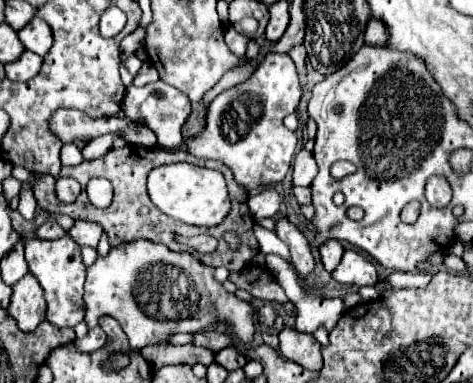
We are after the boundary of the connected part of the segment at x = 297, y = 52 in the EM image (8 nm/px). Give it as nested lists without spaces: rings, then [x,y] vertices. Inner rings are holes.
[[[296,44],[292,50],[290,50],[290,56],[292,56],[292,60],[298,64],[298,72],[300,72],[300,76],[302,76],[302,84],[306,82],[306,70],[304,70],[304,58],[306,58],[306,48],[304,48],[304,44]]]

